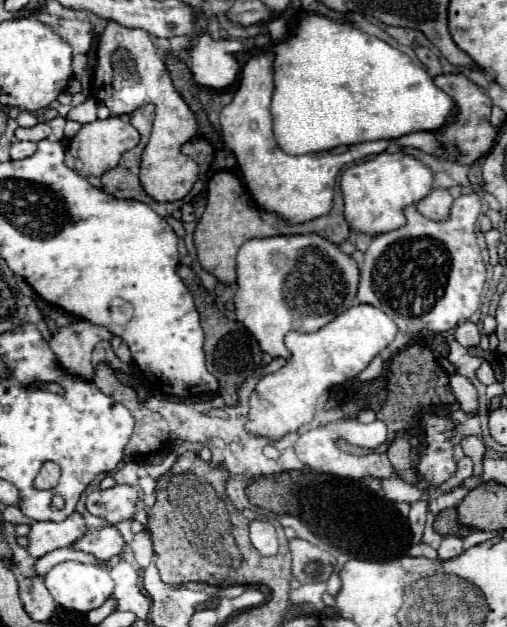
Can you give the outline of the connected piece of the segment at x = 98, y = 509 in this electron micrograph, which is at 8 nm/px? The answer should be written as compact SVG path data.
M114 485L106 491L90 491L86 507L92 515L106 519L110 525L116 525L126 519L134 519L138 503L138 491L130 485Z

